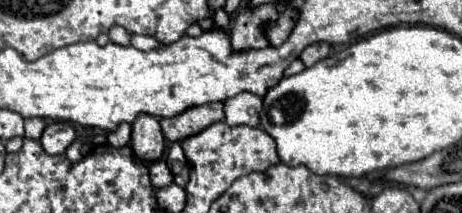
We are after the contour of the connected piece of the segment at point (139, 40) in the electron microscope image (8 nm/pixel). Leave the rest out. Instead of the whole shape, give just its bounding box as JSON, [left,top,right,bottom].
[131,35,159,51]

